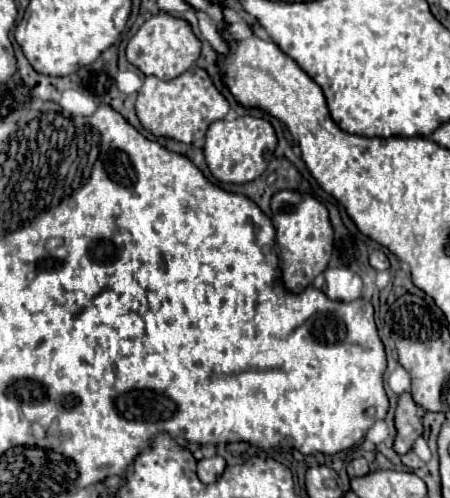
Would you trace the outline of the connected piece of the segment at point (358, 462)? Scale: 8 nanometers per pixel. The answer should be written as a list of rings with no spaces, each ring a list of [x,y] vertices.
[[[358,457],[354,461],[348,463],[348,475],[350,477],[360,477],[360,475],[366,475],[370,469],[368,469],[368,461],[364,457]]]

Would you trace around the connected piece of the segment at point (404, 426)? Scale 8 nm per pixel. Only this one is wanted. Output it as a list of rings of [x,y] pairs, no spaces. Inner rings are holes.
[[[410,393],[400,395],[394,425],[396,425],[396,439],[394,439],[394,451],[396,453],[408,453],[412,449],[412,443],[416,437],[422,435],[422,421],[416,413],[416,403],[412,401]]]

